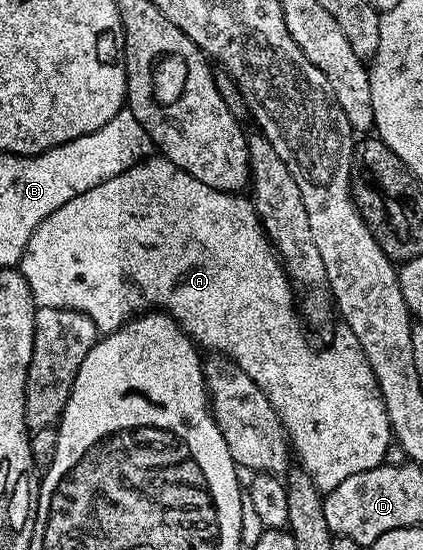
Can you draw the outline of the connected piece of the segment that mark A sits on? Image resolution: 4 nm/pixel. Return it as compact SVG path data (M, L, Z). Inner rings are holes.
M167 158L142 159L131 169L103 181L103 185L95 185L95 189L87 189L87 193L79 193L79 197L71 197L67 205L59 205L59 209L55 209L55 213L51 213L51 217L43 220L35 229L35 233L31 233L31 241L27 241L27 249L23 249L19 270L23 273L31 297L38 307L62 307L83 313L91 317L101 335L118 331L130 319L156 309L176 319L194 343L202 348L210 347L208 349L210 352L224 353L235 365L239 365L239 369L247 373L247 377L251 377L251 381L259 385L259 389L271 401L275 413L285 426L285 433L289 436L296 456L298 453L301 457L300 466L309 474L311 481L315 481L318 489L322 493L327 493L335 489L335 485L347 481L347 477L355 477L355 473L367 473L367 469L375 469L386 462L385 454L389 451L389 443L391 447L391 432L389 418L385 412L385 402L381 400L381 393L377 389L377 378L374 377L371 365L363 353L363 345L359 345L359 337L355 337L355 333L351 333L349 327L338 326L339 329L334 333L329 347L323 348L322 351L316 351L309 344L309 339L305 336L307 327L299 314L293 285L262 228L261 220L257 218L252 202L243 196L244 194L232 191L211 189L211 185L195 181L191 173L179 169Z

